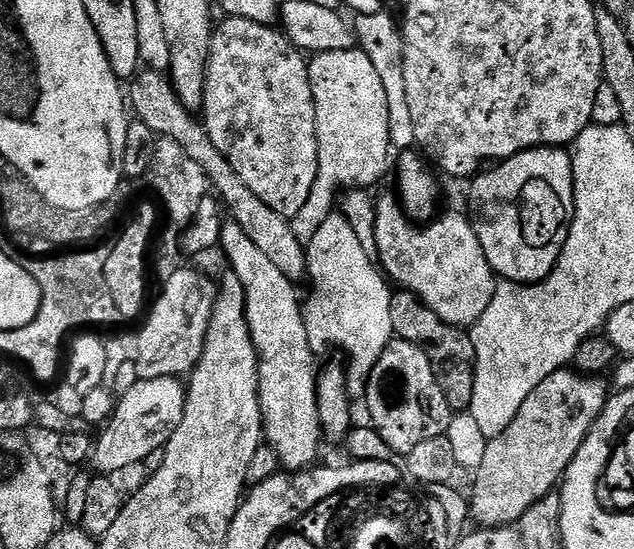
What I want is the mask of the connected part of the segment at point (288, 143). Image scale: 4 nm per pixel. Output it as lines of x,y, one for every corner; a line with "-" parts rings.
228,16
222,17
222,19
222,22
220,19
216,23
213,37
209,39
209,63
205,65
205,100
203,103
205,131
211,136
211,144
215,144
215,148
219,148
219,152
223,152
227,164
231,164
231,168
235,168
239,180
243,180
243,184
247,184
247,188
251,188
251,192
255,192
255,196
259,196
259,200
263,200
263,204
267,204
267,208
275,208
275,212
279,212
279,216
291,220
297,215
299,208
303,208
303,204
307,204
307,196
311,196
311,188
315,184
315,176
319,168
315,100
311,92
309,62
306,55
298,50
280,29
274,28
272,25

